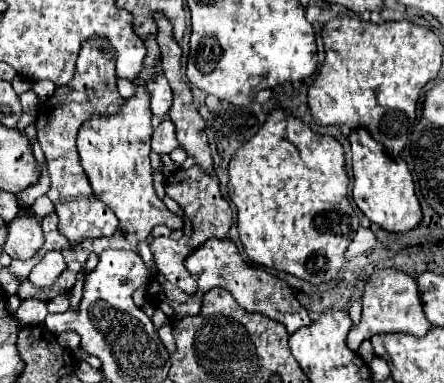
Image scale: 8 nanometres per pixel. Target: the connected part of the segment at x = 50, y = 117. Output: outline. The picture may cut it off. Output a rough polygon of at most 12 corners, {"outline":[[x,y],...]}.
{"outline":[[103,38],[83,44],[75,78],[35,120],[59,216],[73,246],[119,224],[79,164],[77,130],[123,102]]}

